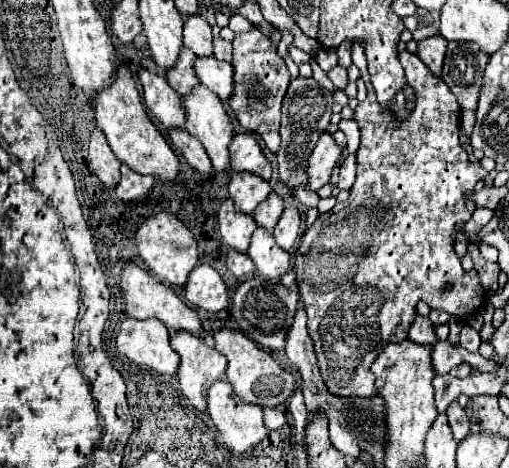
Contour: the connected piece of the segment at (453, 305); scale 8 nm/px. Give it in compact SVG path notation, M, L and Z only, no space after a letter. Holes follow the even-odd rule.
M358 43L352 45L352 63L360 69L360 77L362 77L362 81L364 81L367 88L366 101L362 101L356 107L356 115L354 115L354 121L360 125L360 131L362 131L362 143L360 143L360 149L356 153L356 171L358 171L356 173L356 181L354 181L354 185L350 189L350 197L348 197L346 203L336 203L336 207L330 213L320 215L312 223L312 227L302 237L302 243L300 243L298 253L296 253L296 265L294 267L296 267L296 273L298 273L300 297L306 303L306 311L308 311L308 333L310 333L310 337L314 341L314 351L316 351L316 359L318 359L318 367L320 367L324 385L328 387L328 391L332 391L338 397L374 397L374 395L378 395L378 389L374 385L374 375L370 373L370 365L374 363L374 359L378 357L382 347L390 343L390 337L396 333L398 325L400 325L400 333L408 331L412 319L416 317L416 303L420 299L428 299L428 305L432 309L444 309L446 313L450 313L452 317L458 317L458 319L470 317L472 313L476 313L484 305L484 291L480 287L478 275L474 271L464 273L464 269L460 265L460 259L454 253L454 241L452 241L450 235L454 233L454 229L458 225L466 223L472 217L472 211L476 209L476 203L472 201L470 195L474 193L476 183L486 177L486 173L484 173L484 169L480 165L472 165L468 161L466 151L460 147L460 141L458 141L458 133L460 133L460 105L458 105L456 97L452 95L452 91L448 89L448 85L442 83L442 79L436 79L428 71L428 67L424 67L424 63L420 61L418 55L402 51L398 57L404 68L406 80L414 90L416 109L406 119L396 119L394 121L392 119L392 112L380 107L380 103L376 101L376 93L374 93L370 75L368 69L366 69L364 47L358 45ZM448 283L452 283L450 289L446 289Z

